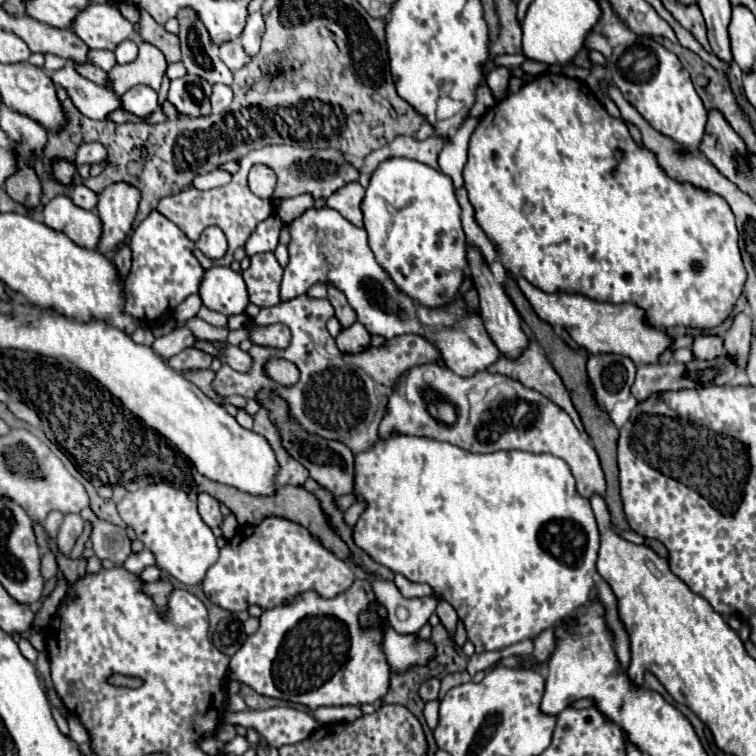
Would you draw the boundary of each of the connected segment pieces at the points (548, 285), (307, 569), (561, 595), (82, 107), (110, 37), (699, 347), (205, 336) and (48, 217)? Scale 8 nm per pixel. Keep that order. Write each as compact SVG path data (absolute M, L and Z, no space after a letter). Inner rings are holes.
M546 72L546 76L538 76L532 82L524 84L518 92L508 94L504 100L498 100L488 114L484 114L472 132L470 148L468 148L468 162L464 168L464 186L468 190L468 198L476 210L476 220L490 238L490 242L496 246L502 264L506 270L516 272L524 276L530 284L536 284L544 292L576 292L586 298L592 298L596 302L634 302L640 308L644 308L648 322L654 328L670 328L670 326L694 326L694 328L714 328L722 324L736 304L738 296L742 294L744 280L746 280L746 268L742 264L740 248L738 248L738 230L734 224L732 210L720 196L708 196L708 192L696 192L690 184L676 184L672 178L664 176L660 172L660 166L656 164L656 156L648 152L646 148L636 146L632 140L628 126L612 118L604 106L596 100L596 96L588 90L588 86L576 78L568 78L564 74L552 74ZM614 150L624 150L624 156L620 162L614 160ZM692 262L702 262L702 272L692 270Z
M272 518L272 520L264 520L264 524L260 526L240 526L236 536L220 550L218 562L208 568L202 588L212 604L236 614L248 610L248 604L256 604L262 610L282 606L306 590L314 590L322 598L334 598L346 592L352 586L354 578L356 578L354 570L346 562L336 558L330 550L326 550L320 544L320 540L314 538L306 528L300 528L290 520Z
M392 436L392 438L388 438L388 440L380 440L376 446L372 446L368 452L360 452L360 454L356 454L356 464L354 464L354 472L356 472L356 480L354 480L354 492L358 494L358 500L366 500L368 502L368 508L366 508L366 512L364 512L364 516L360 516L360 520L356 522L356 526L354 526L354 540L356 540L356 544L362 548L362 550L366 550L376 562L380 562L380 564L384 564L384 566L388 566L392 572L400 572L400 574L404 574L408 580L412 580L412 582L426 582L426 584L430 584L432 586L432 590L440 596L440 598L444 598L444 600L448 600L452 606L454 606L454 610L458 612L458 618L460 620L464 620L464 624L466 624L466 630L468 630L468 638L470 638L470 642L476 646L476 652L488 652L488 650L498 650L498 648L504 648L504 646L510 646L510 644L516 644L516 642L520 642L520 640L524 640L524 638L534 638L534 636L538 636L542 630L546 630L546 628L550 628L550 626L554 626L558 620L562 620L562 618L566 618L566 616L570 616L578 606L582 606L582 604L586 604L588 602L588 598L590 598L590 590L592 590L592 586L594 586L594 574L596 574L596 558L598 558L598 524L596 524L596 518L594 518L594 514L592 514L592 508L590 508L590 500L588 498L584 498L584 496L580 496L578 492L576 492L576 480L574 480L574 476L572 476L572 472L570 472L570 468L568 468L568 464L564 462L564 460L560 460L560 458L556 458L556 456L552 456L552 454L530 454L530 452L520 452L520 450L510 450L510 452L494 452L494 454L472 454L472 452L466 452L466 450L462 450L462 448L458 448L458 446L454 446L454 444L448 444L448 442L438 442L438 440L432 440L432 438L416 438L416 436Z
M66 64L64 68L52 72L50 78L56 86L64 86L68 90L76 108L80 112L84 112L84 116L88 116L88 118L104 120L114 110L122 108L122 100L112 88L98 86L98 84L86 80L84 76L80 76L74 70L74 64Z
M90 4L76 16L72 28L90 48L114 50L132 34L132 24L110 4Z
M702 334L694 340L692 350L694 350L696 358L710 360L724 352L724 340L722 340L722 336L716 336L716 334Z
M198 316L190 318L190 320L186 322L186 326L192 328L194 336L199 340L226 341L229 333L228 328L216 328Z
M56 196L44 206L44 222L64 232L74 244L94 250L102 236L102 220L98 214L76 206L68 196Z

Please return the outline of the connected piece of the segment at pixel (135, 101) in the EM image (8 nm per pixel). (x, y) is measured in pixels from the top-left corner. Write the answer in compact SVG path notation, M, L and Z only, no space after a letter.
M136 86L136 88L130 88L124 96L124 110L132 112L134 116L138 118L150 118L150 114L158 108L158 96L152 88L148 86Z

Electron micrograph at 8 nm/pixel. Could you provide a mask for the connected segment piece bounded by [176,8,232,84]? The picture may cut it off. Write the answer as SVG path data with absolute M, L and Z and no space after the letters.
M182 8L176 18L180 24L178 38L180 38L182 62L188 74L196 74L208 80L210 84L216 84L216 82L232 84L232 72L218 58L218 46L212 42L196 10Z

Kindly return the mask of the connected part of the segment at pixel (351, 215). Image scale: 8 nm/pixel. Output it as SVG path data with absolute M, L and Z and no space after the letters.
M356 182L336 190L326 200L326 206L340 212L354 226L362 226L362 200L364 200L364 188Z

